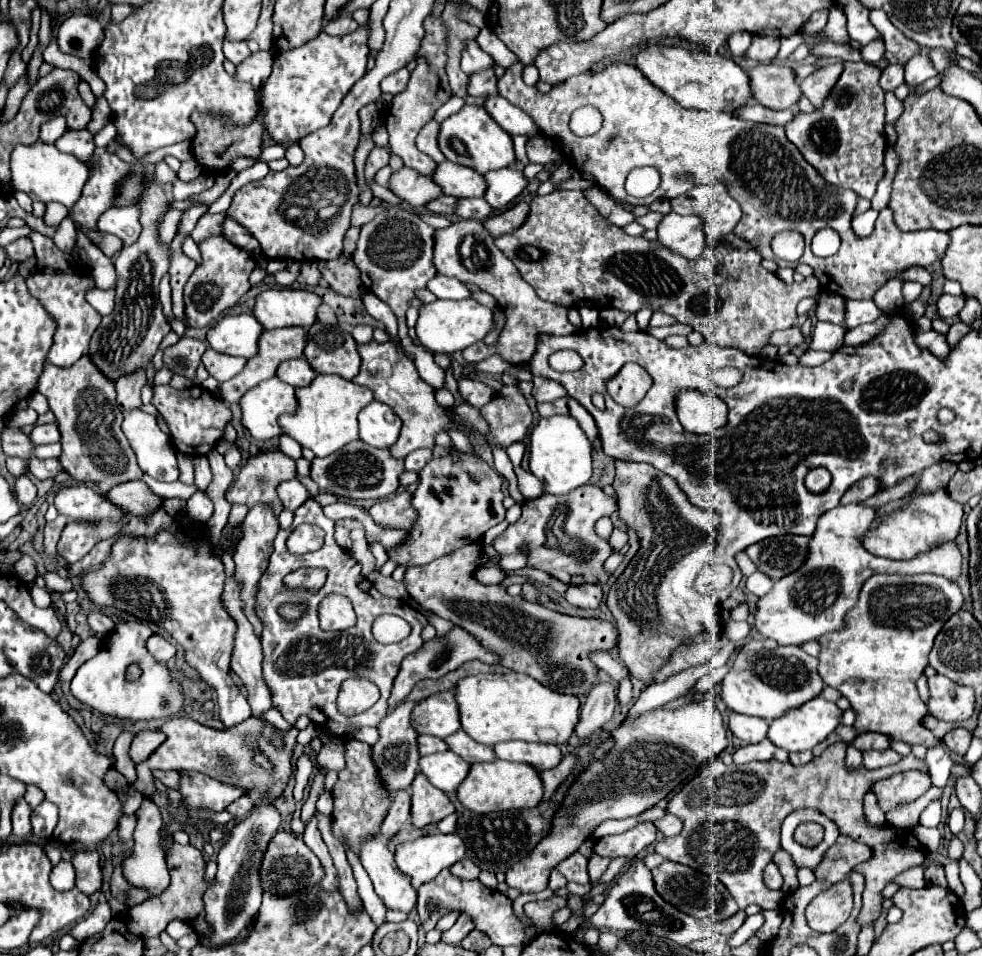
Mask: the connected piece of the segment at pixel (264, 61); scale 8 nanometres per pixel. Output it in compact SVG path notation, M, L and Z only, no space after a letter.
M257 51L235 67L233 77L239 81L246 79L255 89L258 89L268 79L269 73L271 73L271 65L273 65L271 53L269 51Z

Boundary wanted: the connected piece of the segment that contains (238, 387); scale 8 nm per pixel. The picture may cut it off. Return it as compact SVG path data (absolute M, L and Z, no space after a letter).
M283 327L283 329L273 329L273 331L265 331L259 339L259 355L251 357L247 361L247 367L235 377L235 379L229 379L227 383L221 383L219 389L223 393L223 399L227 399L229 403L239 403L239 399L245 395L245 391L249 391L251 387L259 385L261 381L265 379L271 379L275 377L277 373L277 367L281 361L287 361L287 359L299 359L303 357L303 349L307 345L307 329L305 327Z

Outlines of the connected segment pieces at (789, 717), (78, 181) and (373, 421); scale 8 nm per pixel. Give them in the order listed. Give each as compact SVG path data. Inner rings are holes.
M815 697L815 699L811 699L811 703L805 703L805 707L789 711L787 715L771 721L767 737L771 739L771 743L775 743L777 747L781 747L789 753L807 751L807 749L813 749L815 745L823 743L837 729L837 725L841 723L841 715L843 715L843 711L835 703L831 703L823 697Z
M35 143L31 147L27 145L15 147L11 155L11 175L13 175L11 185L15 191L27 193L33 201L43 201L43 203L59 201L69 211L79 201L83 185L89 179L87 165L83 161L79 161L73 155L61 153L55 145L47 145L47 143Z
M379 401L367 405L359 413L359 437L361 441L373 447L389 449L391 445L395 445L399 431L401 431L399 417L391 411L391 407Z

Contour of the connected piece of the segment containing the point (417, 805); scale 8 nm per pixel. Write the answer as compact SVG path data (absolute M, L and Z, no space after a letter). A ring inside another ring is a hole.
M417 773L411 783L411 817L417 827L437 823L455 811L451 799L437 787L433 787L423 773Z

